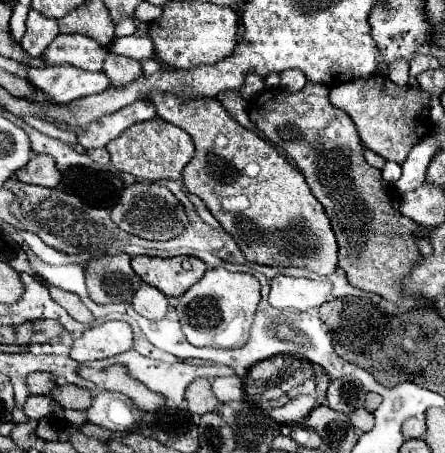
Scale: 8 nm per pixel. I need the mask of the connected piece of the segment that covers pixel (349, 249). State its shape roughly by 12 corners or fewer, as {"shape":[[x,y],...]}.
{"shape":[[329,87],[265,89],[257,129],[325,207],[351,285],[403,307],[419,225]]}

